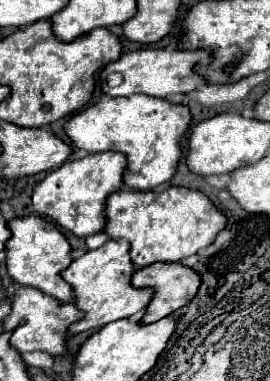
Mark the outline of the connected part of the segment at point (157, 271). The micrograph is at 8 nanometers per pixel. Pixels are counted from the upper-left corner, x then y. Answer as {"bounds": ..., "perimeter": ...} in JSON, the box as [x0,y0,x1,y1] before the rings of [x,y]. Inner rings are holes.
{"bounds":[132,264,200,324],"perimeter":[[[150,264],[146,268],[136,270],[132,276],[132,286],[136,288],[152,288],[154,298],[146,308],[142,318],[144,324],[158,322],[160,318],[176,312],[186,306],[200,288],[200,274],[196,270],[178,264]]]}

